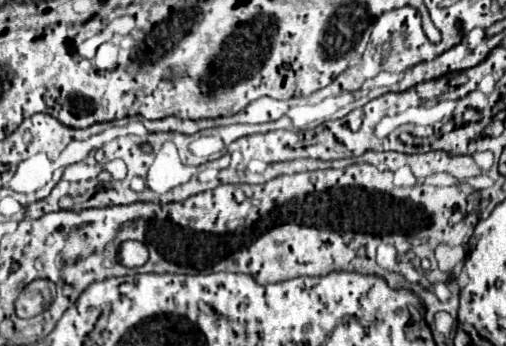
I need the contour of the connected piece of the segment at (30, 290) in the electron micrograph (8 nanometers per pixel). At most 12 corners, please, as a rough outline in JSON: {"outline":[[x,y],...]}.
{"outline":[[36,279],[16,299],[16,315],[30,319],[46,311],[56,285]]}

